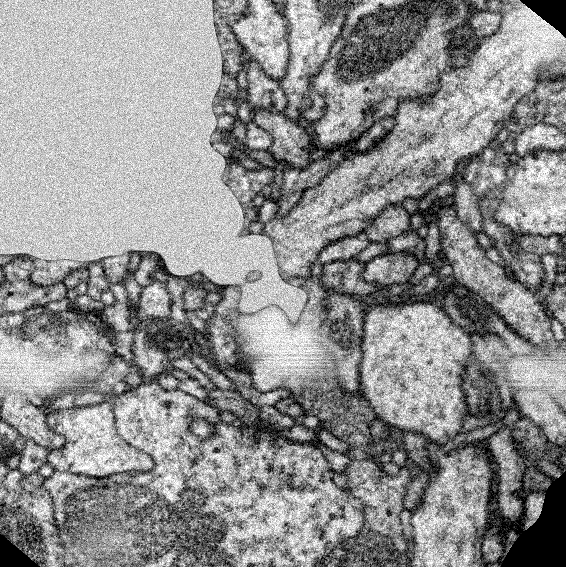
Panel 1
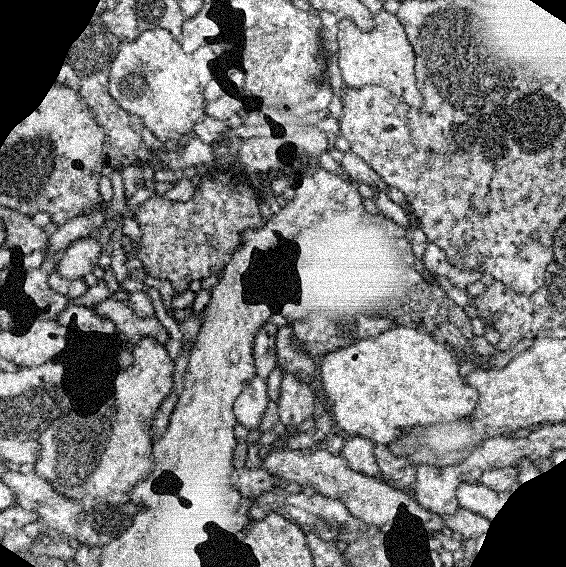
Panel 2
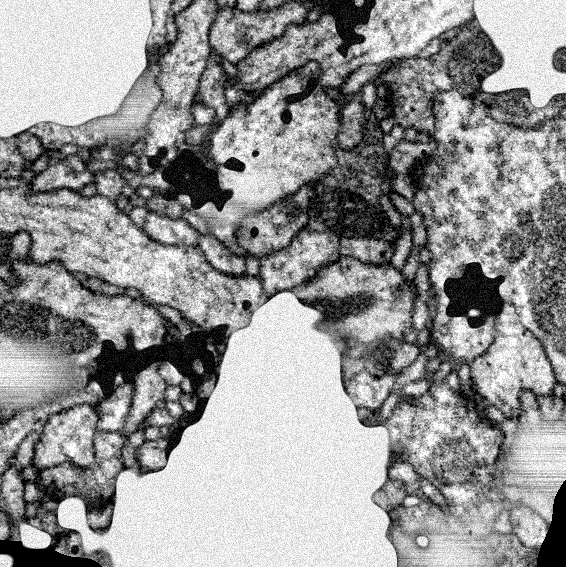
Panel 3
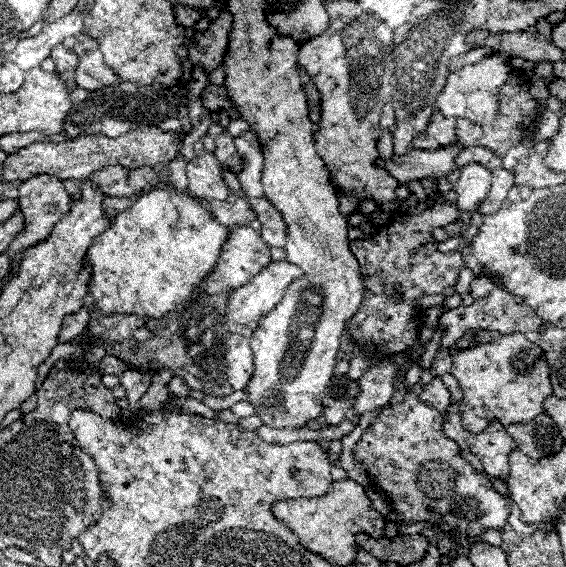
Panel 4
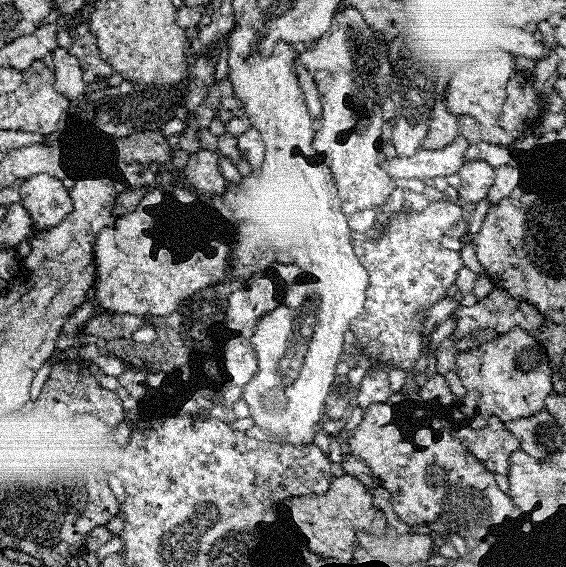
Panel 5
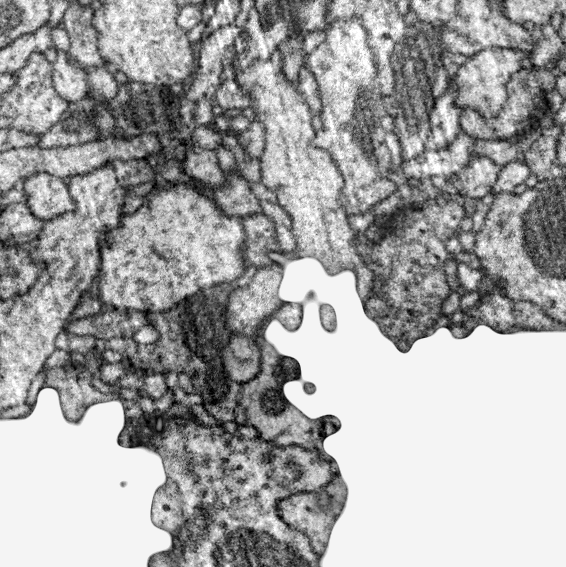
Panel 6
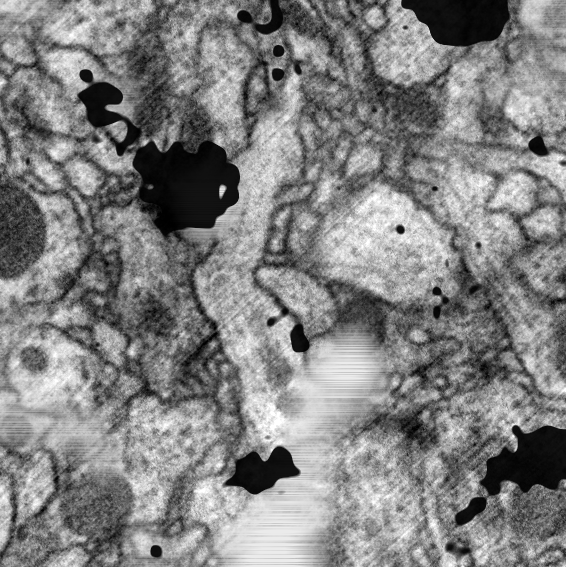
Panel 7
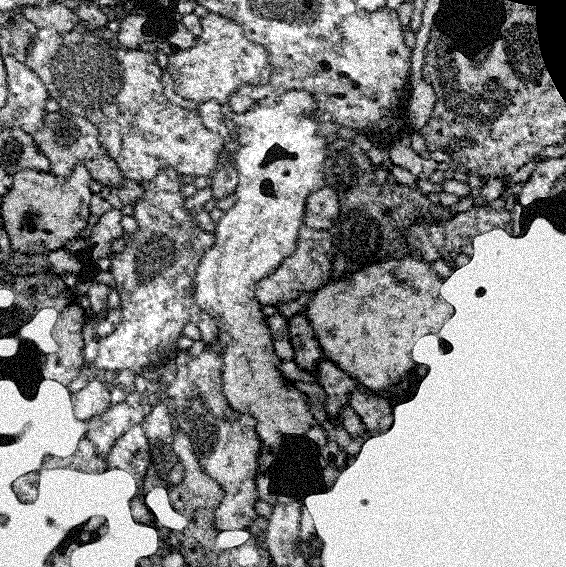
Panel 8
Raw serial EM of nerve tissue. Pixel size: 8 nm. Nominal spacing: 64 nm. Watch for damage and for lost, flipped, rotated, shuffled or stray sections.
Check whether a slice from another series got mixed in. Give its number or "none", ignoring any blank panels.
none

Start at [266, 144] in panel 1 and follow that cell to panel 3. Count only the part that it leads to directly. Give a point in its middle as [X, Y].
[50, 317]

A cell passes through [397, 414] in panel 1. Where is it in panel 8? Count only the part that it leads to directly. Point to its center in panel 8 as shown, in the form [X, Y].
[377, 323]

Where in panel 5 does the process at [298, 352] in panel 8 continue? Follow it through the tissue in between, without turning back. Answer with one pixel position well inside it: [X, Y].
[253, 252]

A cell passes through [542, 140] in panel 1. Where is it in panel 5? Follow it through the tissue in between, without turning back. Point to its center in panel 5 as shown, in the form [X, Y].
[188, 17]

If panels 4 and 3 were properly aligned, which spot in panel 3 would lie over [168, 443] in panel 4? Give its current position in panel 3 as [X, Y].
[457, 193]

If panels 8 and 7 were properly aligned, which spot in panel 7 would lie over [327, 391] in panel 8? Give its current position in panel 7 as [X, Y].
[321, 174]

